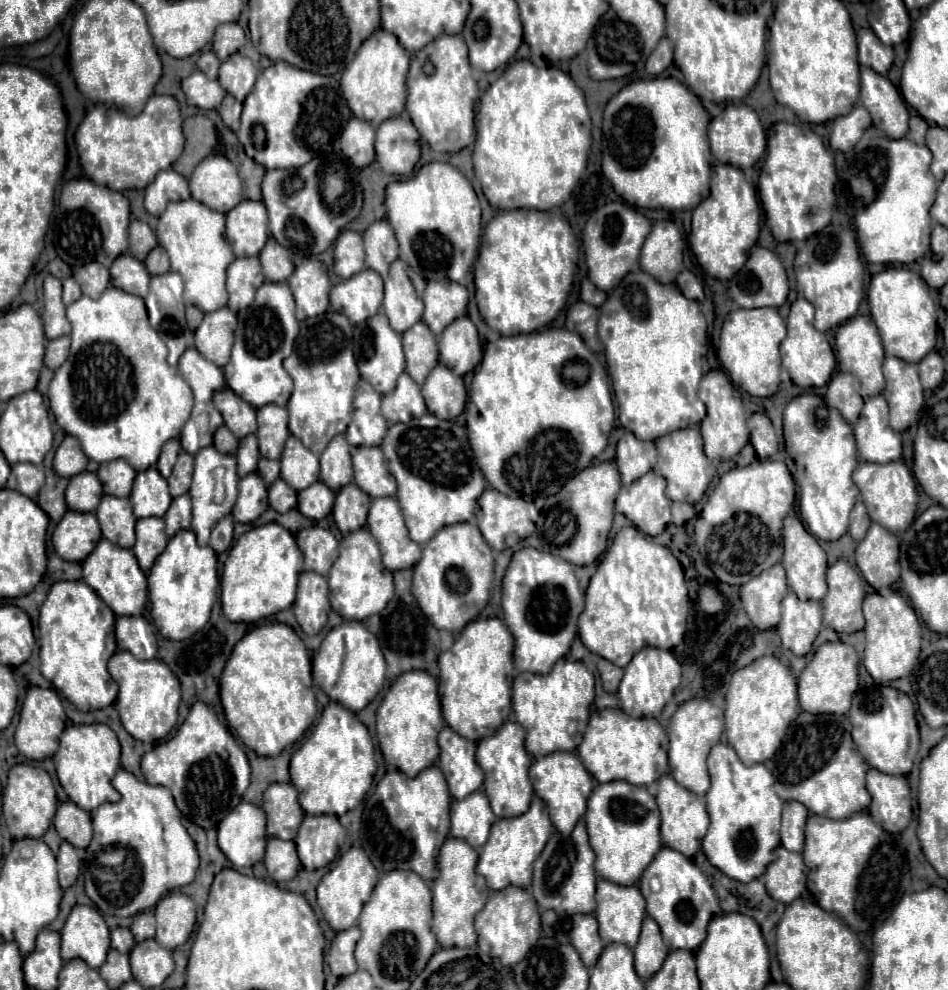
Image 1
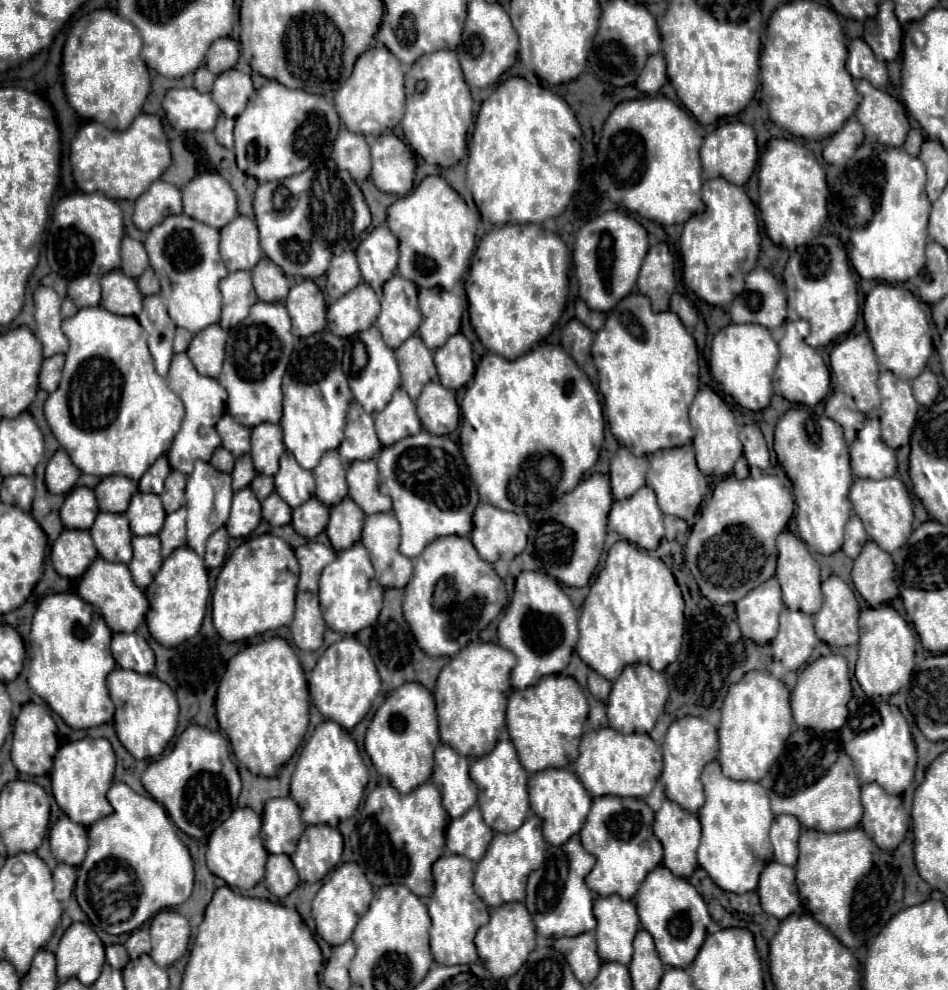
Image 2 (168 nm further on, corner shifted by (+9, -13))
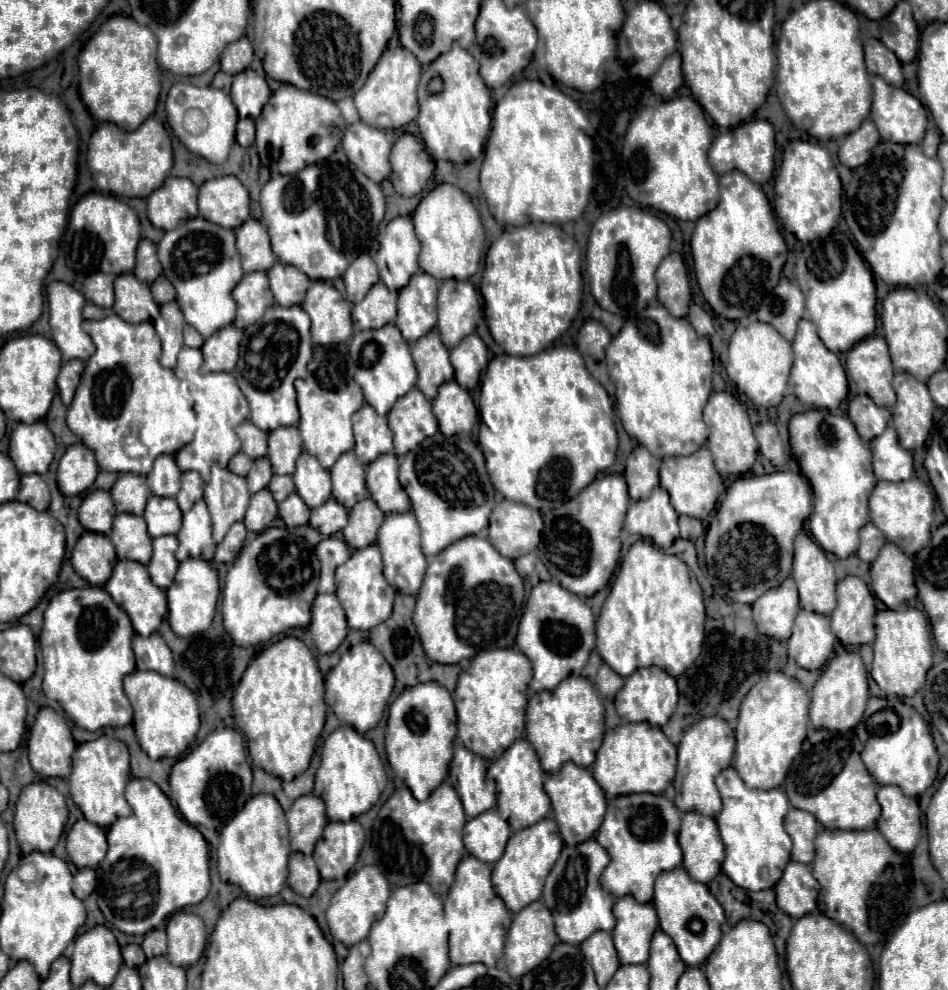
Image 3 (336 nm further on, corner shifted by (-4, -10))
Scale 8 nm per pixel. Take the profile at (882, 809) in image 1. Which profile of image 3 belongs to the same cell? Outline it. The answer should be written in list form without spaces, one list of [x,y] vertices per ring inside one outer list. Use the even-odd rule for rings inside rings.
[[[880,786],[878,802],[882,806],[882,814],[878,818],[878,830],[882,836],[896,852],[912,852],[922,830],[918,800],[904,796],[896,786]]]

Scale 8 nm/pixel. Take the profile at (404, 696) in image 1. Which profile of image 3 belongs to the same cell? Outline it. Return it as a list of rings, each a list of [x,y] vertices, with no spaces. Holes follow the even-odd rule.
[[[422,682],[406,688],[390,706],[386,724],[386,756],[394,774],[404,780],[416,800],[426,800],[428,794],[442,784],[448,774],[448,764],[454,752],[456,710],[452,696],[438,682]]]

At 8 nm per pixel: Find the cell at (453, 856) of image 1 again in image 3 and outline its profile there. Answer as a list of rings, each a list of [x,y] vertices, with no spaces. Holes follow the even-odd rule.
[[[466,854],[456,868],[454,884],[444,900],[444,914],[450,926],[448,942],[450,942],[452,964],[480,962],[486,966],[494,966],[504,952],[504,936],[508,932],[512,912],[494,894],[490,874],[492,874],[492,866],[476,860],[470,854]]]

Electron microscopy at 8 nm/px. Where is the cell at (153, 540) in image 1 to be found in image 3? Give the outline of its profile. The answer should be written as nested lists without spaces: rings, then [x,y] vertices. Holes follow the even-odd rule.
[[[160,536],[152,540],[154,552],[148,562],[148,572],[152,582],[162,590],[166,590],[168,584],[172,584],[172,576],[176,574],[178,568],[178,560],[174,558],[176,544],[178,544],[176,536]]]

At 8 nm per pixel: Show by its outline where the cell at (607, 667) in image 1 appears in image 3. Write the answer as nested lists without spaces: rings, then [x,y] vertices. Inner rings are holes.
[[[602,664],[596,676],[596,688],[604,698],[614,698],[616,692],[624,686],[624,678],[616,674],[608,664]]]

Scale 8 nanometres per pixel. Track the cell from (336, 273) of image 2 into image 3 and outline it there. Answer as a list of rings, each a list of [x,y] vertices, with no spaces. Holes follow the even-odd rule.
[[[360,254],[346,270],[344,274],[344,286],[346,286],[346,298],[356,304],[360,302],[368,288],[372,288],[372,284],[376,284],[380,280],[378,276],[378,268],[374,264],[374,260],[368,254]]]

